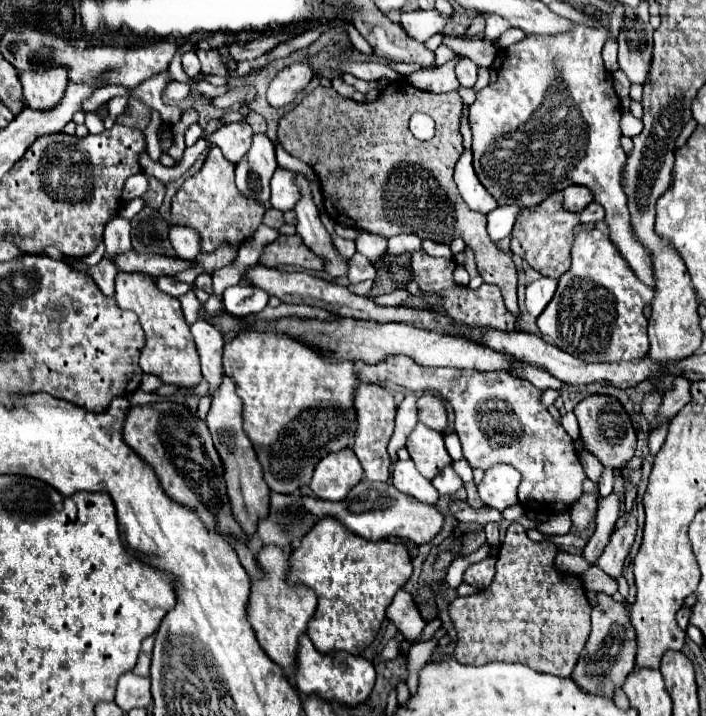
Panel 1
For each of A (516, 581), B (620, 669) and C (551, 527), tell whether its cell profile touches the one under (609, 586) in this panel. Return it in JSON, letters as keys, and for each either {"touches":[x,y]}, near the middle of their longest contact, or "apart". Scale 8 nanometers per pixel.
{"A":{"touches":[582,583]},"B":{"touches":[604,593]},"C":"apart"}

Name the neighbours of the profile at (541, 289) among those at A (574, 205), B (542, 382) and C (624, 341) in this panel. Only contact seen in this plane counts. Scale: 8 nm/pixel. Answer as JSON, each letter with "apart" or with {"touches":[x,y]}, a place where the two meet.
{"A":"apart","B":"apart","C":{"touches":[550,299]}}

